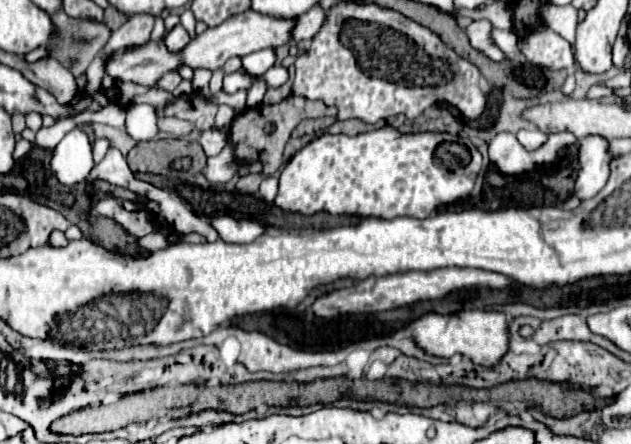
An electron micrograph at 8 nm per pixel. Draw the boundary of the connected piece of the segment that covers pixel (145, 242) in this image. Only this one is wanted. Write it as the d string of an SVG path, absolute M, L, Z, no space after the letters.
M158 232L138 238L138 240L136 240L136 244L138 244L138 248L148 250L148 252L152 252L152 250L160 250L160 248L168 246L168 244L166 244L166 238L164 238L162 234L158 234Z

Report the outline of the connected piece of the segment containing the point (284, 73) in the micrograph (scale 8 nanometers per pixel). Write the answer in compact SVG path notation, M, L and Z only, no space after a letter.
M272 66L266 74L262 74L262 78L268 82L270 88L280 88L282 84L288 82L290 74L288 74L288 68L284 66Z

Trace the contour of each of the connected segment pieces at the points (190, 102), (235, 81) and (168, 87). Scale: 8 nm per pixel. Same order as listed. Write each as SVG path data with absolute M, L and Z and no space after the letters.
M192 92L190 96L182 96L182 98L174 98L166 108L164 108L164 116L174 116L174 118L182 118L194 124L196 132L204 132L214 128L214 116L216 116L216 104L204 100L200 94Z
M234 72L234 74L224 74L224 92L228 92L228 94L232 94L232 92L236 92L236 90L240 90L240 88L250 88L250 84L252 84L252 78L248 78L248 76L242 76L242 74L238 74L238 72Z
M170 70L170 74L164 74L162 76L162 82L156 82L154 88L160 88L160 90L166 90L166 92L174 92L174 88L182 82L180 74L176 70Z

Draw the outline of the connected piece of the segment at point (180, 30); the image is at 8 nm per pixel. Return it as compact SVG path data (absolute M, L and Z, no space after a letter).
M178 24L178 26L174 26L174 28L166 34L164 42L166 42L168 50L182 50L182 46L186 46L186 42L190 42L190 36L188 36L188 32L184 30L184 26Z

